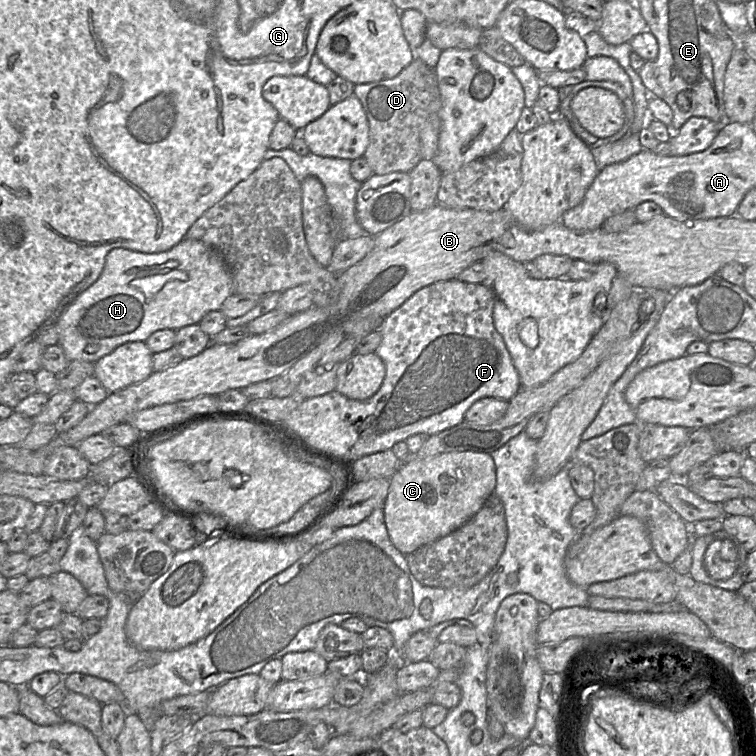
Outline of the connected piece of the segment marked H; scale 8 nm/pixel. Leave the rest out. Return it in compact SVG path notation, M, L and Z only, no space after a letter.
M184 238L172 248L157 253L144 253L126 248L114 248L105 257L99 278L79 294L62 312L56 322L58 344L66 358L95 363L127 342L143 341L163 329L178 329L199 324L210 311L220 310L224 301L234 293L230 269L224 257L202 241Z

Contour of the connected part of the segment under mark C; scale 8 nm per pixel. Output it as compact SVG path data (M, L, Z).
M457 451L402 462L390 478L383 511L390 540L404 555L457 530L495 489L496 467L489 453Z

